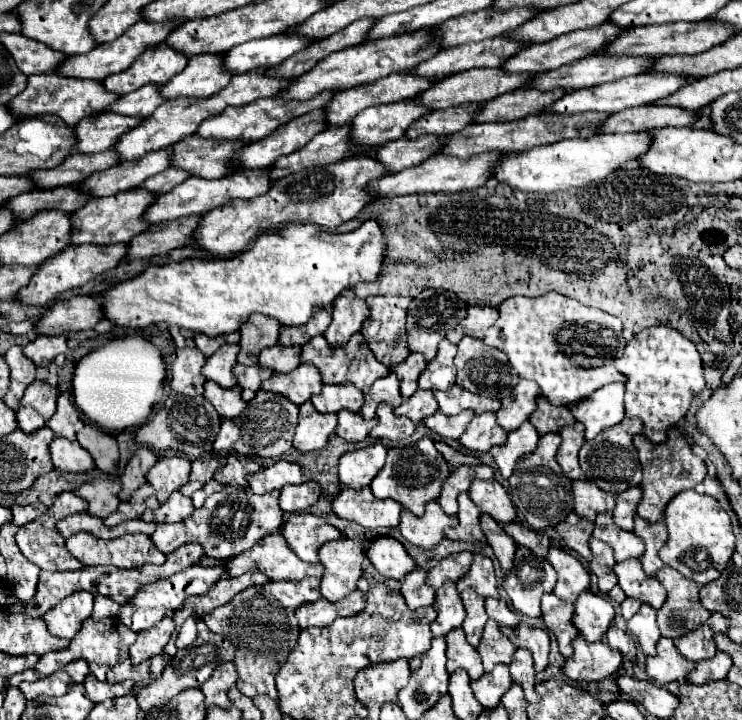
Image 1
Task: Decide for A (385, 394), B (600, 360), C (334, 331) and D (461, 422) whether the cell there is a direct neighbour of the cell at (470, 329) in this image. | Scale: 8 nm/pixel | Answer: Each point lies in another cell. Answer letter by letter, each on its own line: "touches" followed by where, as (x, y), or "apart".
A: apart
B: touches (492, 324)
C: apart
D: apart

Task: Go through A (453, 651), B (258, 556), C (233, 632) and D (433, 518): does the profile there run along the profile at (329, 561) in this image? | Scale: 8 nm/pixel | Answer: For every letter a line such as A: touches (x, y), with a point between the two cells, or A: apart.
A: apart
B: touches (323, 571)
C: touches (319, 589)
D: apart

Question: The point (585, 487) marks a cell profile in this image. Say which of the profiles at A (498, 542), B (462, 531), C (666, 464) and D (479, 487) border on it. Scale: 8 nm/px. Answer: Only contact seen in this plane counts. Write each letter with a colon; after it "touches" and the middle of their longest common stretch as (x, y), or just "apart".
A: apart
B: apart
C: apart
D: apart

